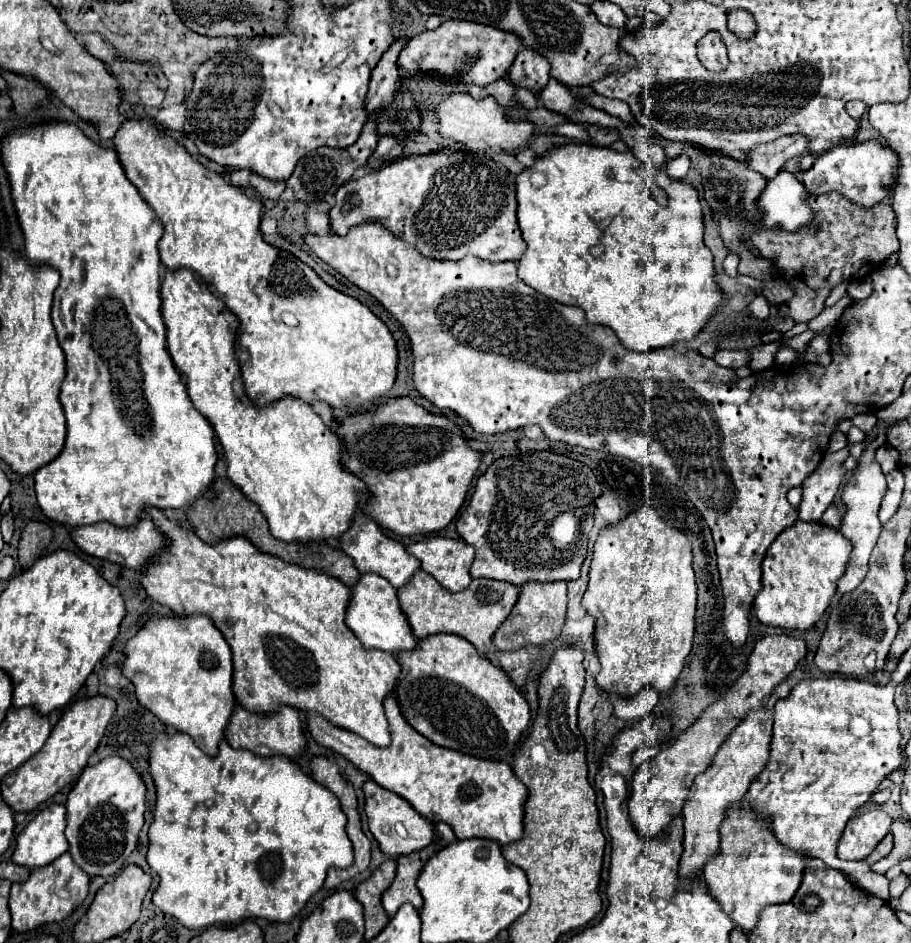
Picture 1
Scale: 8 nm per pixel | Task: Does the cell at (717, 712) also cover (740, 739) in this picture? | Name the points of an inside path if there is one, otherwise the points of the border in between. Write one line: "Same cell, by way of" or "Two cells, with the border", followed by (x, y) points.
Two cells, with the border (699, 775), (710, 767), (716, 753), (724, 744), (724, 741), (726, 741), (728, 735), (732, 734), (732, 731), (742, 722), (748, 711), (765, 707)

